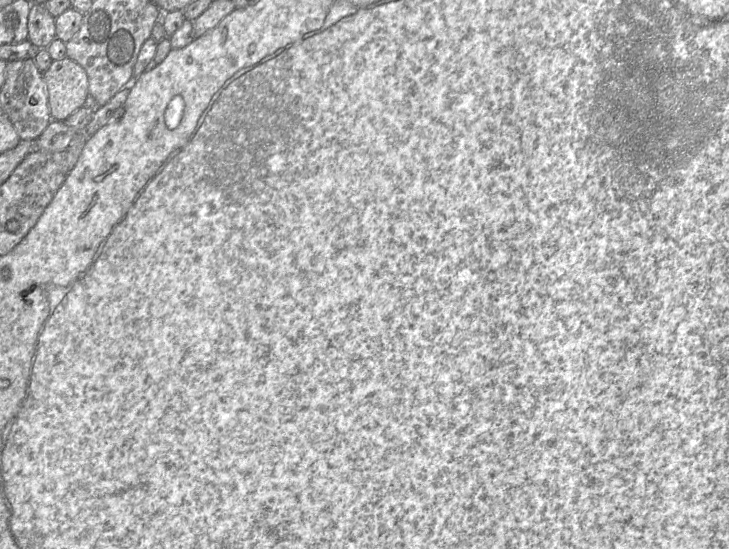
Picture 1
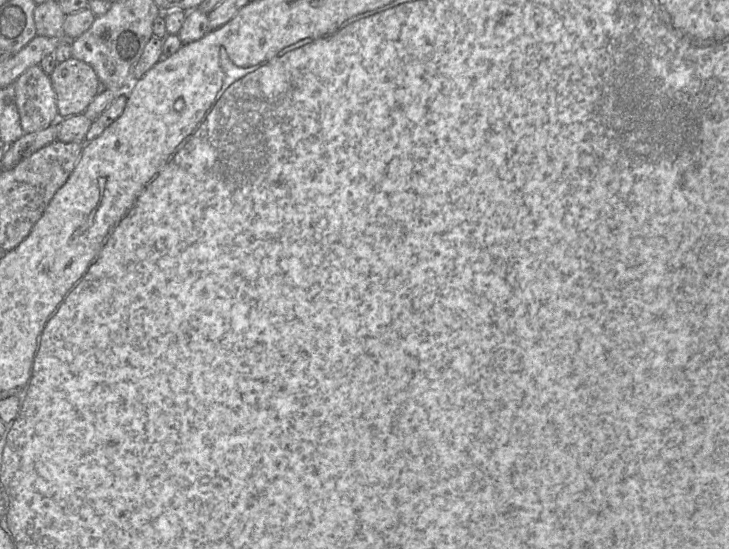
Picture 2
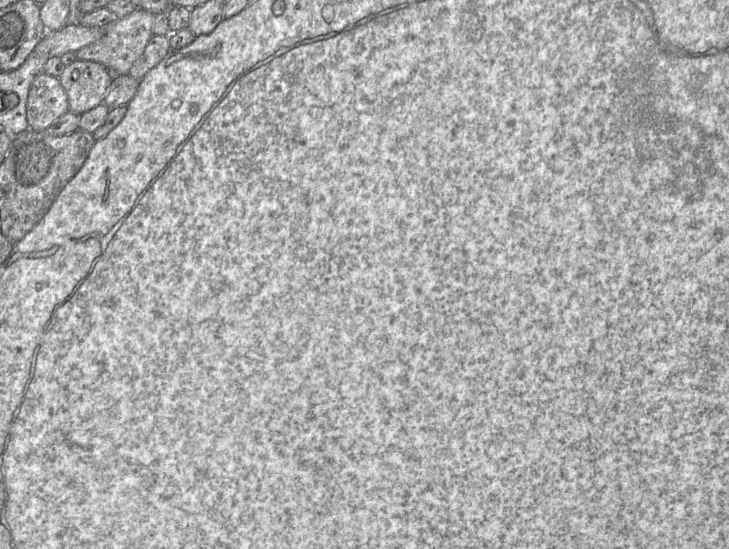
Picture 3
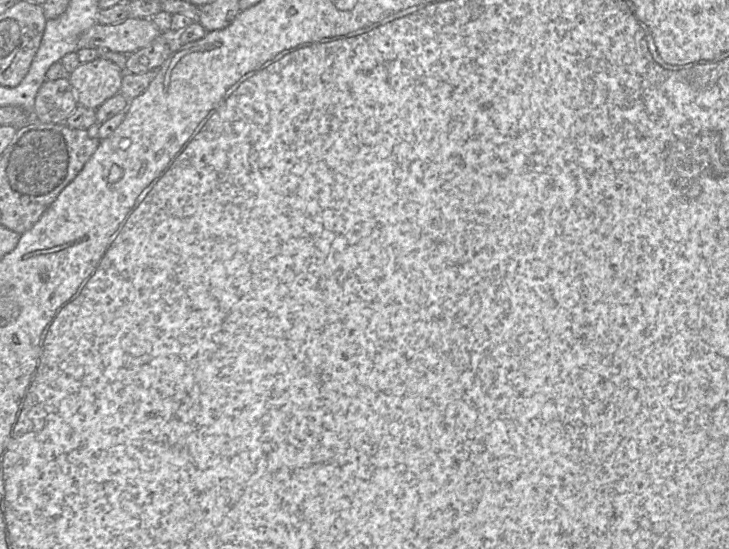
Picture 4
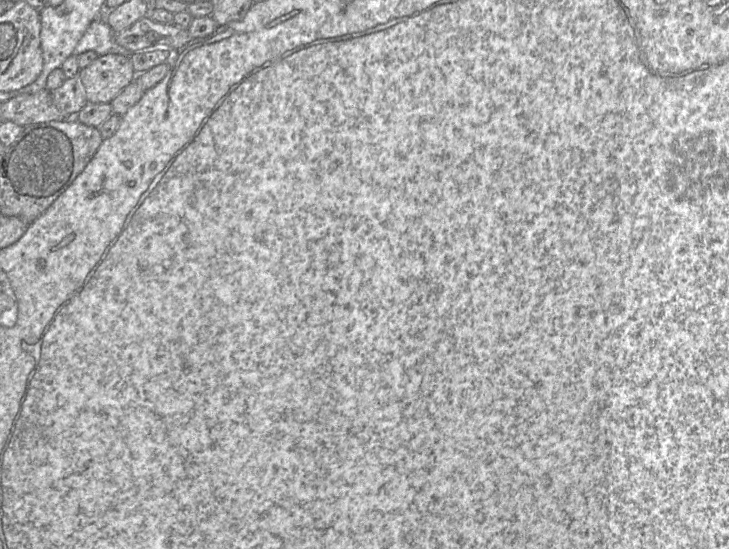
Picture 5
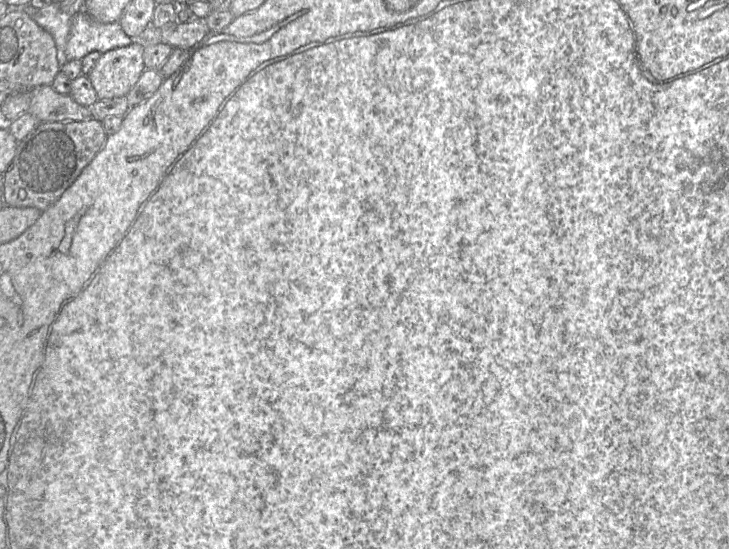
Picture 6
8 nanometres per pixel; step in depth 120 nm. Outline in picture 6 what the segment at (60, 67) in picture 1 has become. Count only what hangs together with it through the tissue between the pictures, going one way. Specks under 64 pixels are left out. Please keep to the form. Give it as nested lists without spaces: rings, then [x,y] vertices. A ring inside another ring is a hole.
[[[134,41],[129,46],[117,48],[101,55],[87,76],[96,91],[98,100],[124,97],[130,92],[146,69],[143,60],[144,48],[145,46]]]

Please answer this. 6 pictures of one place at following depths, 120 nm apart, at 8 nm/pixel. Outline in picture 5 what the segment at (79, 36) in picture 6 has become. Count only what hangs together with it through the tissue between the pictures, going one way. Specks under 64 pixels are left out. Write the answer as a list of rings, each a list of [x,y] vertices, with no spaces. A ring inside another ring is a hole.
[[[104,16],[94,20],[76,45],[73,54],[80,54],[92,50],[99,56],[106,54],[121,54],[130,57],[131,51],[116,43],[114,31],[105,21]]]

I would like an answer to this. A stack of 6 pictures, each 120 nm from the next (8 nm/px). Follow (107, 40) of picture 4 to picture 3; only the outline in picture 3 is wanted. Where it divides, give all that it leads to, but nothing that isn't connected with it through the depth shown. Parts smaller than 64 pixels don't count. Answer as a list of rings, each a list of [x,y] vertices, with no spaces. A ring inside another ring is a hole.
[[[67,23],[54,32],[46,32],[34,48],[37,53],[46,53],[48,57],[61,57],[64,53],[77,52],[99,40],[104,34],[104,27],[84,26],[78,23]]]

